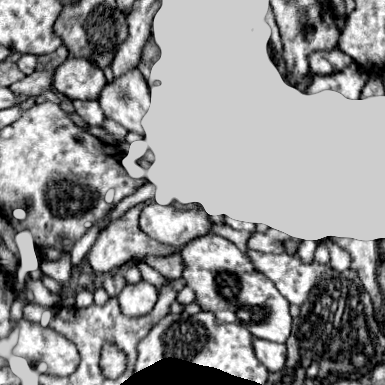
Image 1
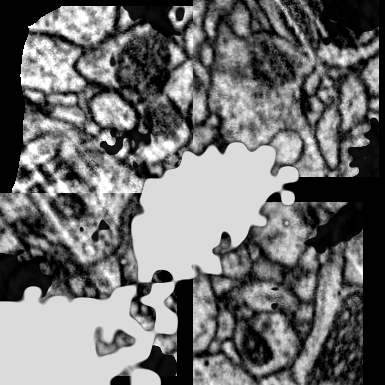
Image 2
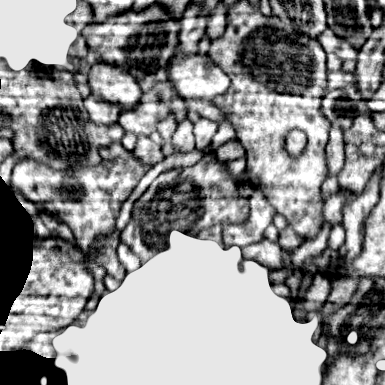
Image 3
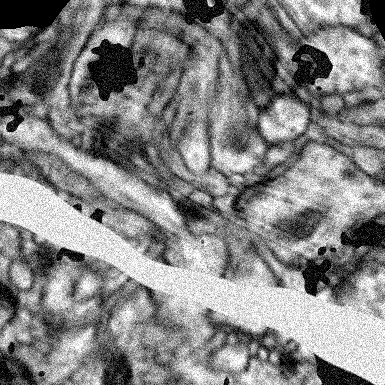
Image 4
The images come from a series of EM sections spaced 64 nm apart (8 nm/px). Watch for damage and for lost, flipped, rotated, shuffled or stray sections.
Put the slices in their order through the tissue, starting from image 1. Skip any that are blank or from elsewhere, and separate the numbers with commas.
1, 4, 2, 3

